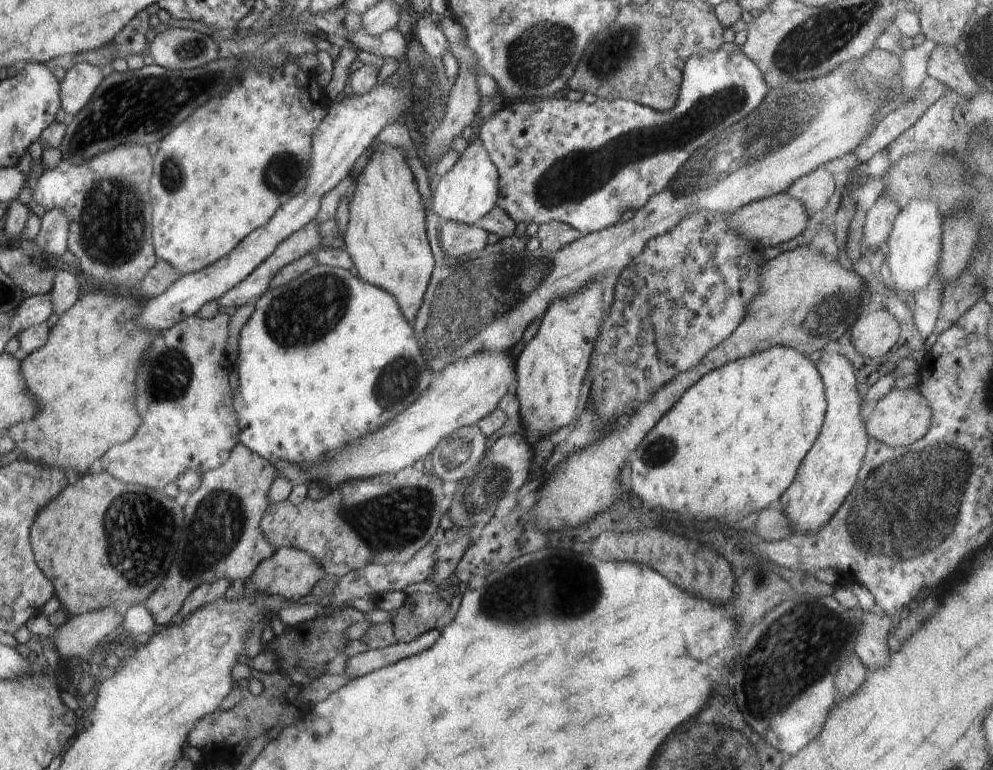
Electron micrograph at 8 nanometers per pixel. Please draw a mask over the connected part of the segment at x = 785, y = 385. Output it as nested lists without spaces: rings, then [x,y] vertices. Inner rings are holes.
[[[771,346],[766,350],[728,361],[724,366],[712,369],[693,384],[680,400],[648,431],[648,434],[638,443],[638,446],[630,453],[631,473],[629,474],[629,486],[626,497],[637,504],[645,505],[659,514],[661,511],[674,510],[682,514],[702,514],[708,518],[722,518],[726,514],[734,514],[734,518],[751,514],[775,506],[786,489],[794,482],[800,463],[807,456],[808,450],[816,442],[821,431],[825,414],[827,411],[827,400],[825,397],[825,386],[820,378],[820,373],[807,355],[799,350],[787,346]]]

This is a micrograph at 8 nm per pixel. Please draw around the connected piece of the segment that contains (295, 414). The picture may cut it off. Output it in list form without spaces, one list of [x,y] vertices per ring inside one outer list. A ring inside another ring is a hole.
[[[321,265],[308,269],[304,274],[293,277],[287,285],[269,290],[254,302],[255,308],[239,334],[239,353],[236,370],[239,373],[239,386],[233,392],[233,409],[239,420],[239,440],[253,453],[269,460],[273,465],[278,461],[288,461],[302,465],[304,462],[320,465],[325,459],[332,459],[350,442],[359,441],[362,437],[384,428],[396,414],[407,409],[426,390],[441,371],[434,371],[426,366],[424,356],[414,338],[412,326],[402,316],[396,300],[386,290],[360,282],[349,270]]]

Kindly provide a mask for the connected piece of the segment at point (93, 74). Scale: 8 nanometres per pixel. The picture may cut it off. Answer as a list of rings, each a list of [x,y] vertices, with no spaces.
[[[84,61],[66,71],[61,90],[63,107],[67,114],[74,117],[86,107],[103,78],[100,67]]]

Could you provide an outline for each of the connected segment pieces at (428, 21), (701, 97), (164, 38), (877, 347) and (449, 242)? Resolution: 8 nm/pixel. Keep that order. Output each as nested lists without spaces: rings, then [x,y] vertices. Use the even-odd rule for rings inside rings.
[[[430,14],[415,19],[411,36],[420,40],[426,54],[430,54],[434,60],[441,60],[445,50],[448,49],[446,36]]]
[[[718,49],[717,51],[700,51],[688,58],[683,70],[683,81],[679,88],[679,97],[675,102],[674,108],[666,112],[660,112],[626,99],[606,99],[598,98],[593,104],[585,101],[570,101],[567,98],[543,98],[539,100],[513,100],[505,106],[496,108],[493,116],[488,118],[481,128],[477,131],[477,137],[484,145],[490,160],[499,172],[500,192],[497,206],[508,213],[516,223],[544,224],[552,221],[566,223],[580,232],[587,235],[598,232],[617,224],[618,220],[626,210],[641,209],[655,194],[667,187],[668,182],[675,177],[679,169],[695,153],[700,146],[707,144],[708,140],[713,139],[717,134],[730,128],[733,124],[741,121],[748,116],[769,93],[770,88],[766,84],[762,71],[744,53],[729,52]]]
[[[193,29],[159,30],[149,43],[154,62],[170,70],[195,69],[220,58],[212,38]]]
[[[875,307],[858,319],[850,332],[852,342],[860,354],[879,359],[896,344],[901,328],[892,313]]]
[[[445,221],[440,224],[440,246],[454,259],[460,259],[464,254],[480,252],[488,248],[488,233],[477,224],[467,225],[454,221]]]

